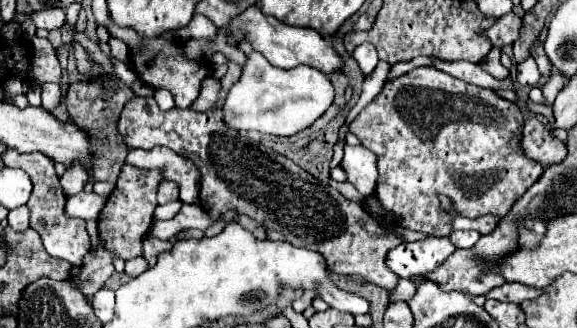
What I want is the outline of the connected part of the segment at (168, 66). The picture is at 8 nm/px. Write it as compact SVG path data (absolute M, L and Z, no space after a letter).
M110 16L109 27L111 34L115 38L121 39L130 48L132 65L137 70L137 76L145 84L149 84L151 88L165 88L165 90L169 90L173 94L173 98L175 98L175 106L179 106L179 108L189 108L197 100L197 94L201 90L201 80L207 78L209 72L211 72L207 62L197 62L197 60L185 58L181 54L181 46L175 40L171 40L171 34L147 40L147 38L139 36L131 28L117 26Z

